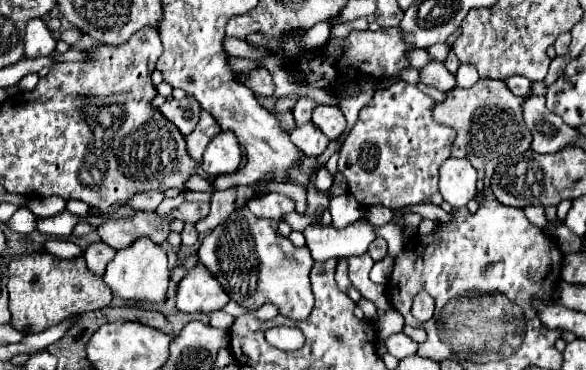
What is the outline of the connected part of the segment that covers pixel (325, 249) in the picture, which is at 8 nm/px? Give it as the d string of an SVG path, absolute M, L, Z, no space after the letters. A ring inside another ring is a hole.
M358 219L346 229L316 223L304 229L304 237L306 246L316 262L362 255L366 253L366 249L374 261L386 257L386 241L382 237L376 237L374 227L366 219ZM370 243L372 247L368 247Z

